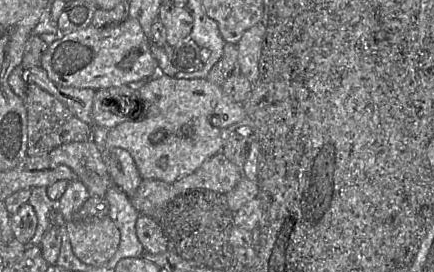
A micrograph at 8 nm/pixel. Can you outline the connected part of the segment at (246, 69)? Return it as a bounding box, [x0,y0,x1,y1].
[236,23,265,84]

